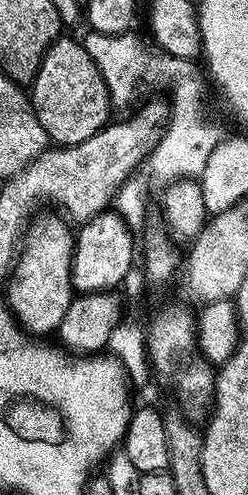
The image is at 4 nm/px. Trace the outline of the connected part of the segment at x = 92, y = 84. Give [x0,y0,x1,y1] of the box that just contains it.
[31,36,111,146]

